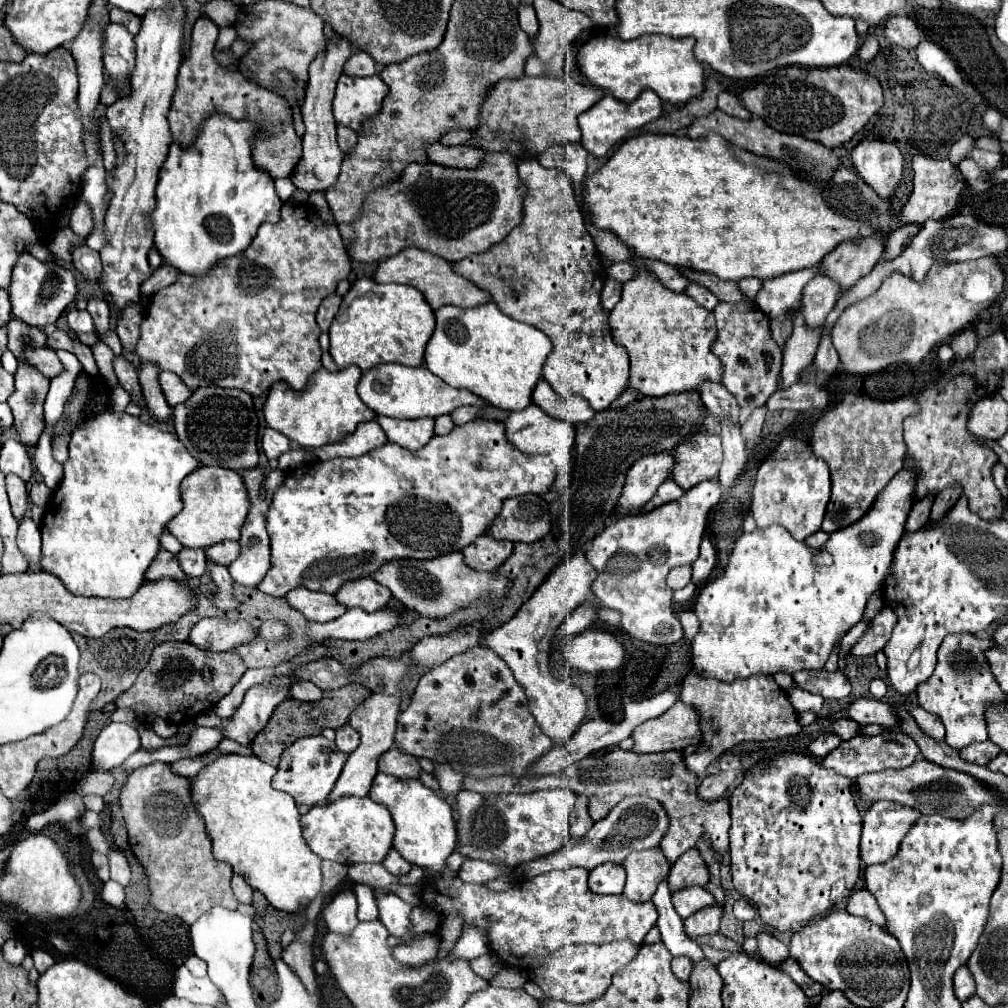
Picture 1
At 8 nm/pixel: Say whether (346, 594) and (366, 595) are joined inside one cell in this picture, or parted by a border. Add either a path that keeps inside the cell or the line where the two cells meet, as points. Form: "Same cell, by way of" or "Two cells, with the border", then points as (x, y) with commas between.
Same cell, by way of (362, 588)

